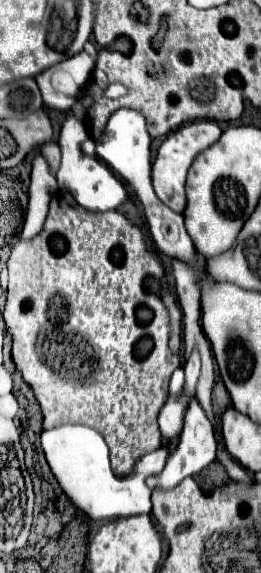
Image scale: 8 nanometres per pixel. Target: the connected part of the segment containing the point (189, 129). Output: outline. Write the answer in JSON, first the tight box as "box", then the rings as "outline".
{"box":[152,120,222,212],"outline":[[[200,120],[200,122],[192,122],[192,124],[184,124],[180,126],[176,132],[168,134],[168,138],[160,144],[154,166],[152,166],[152,186],[156,190],[156,196],[174,212],[184,212],[186,208],[186,192],[184,192],[184,184],[186,184],[186,174],[188,168],[192,166],[194,158],[198,152],[210,148],[214,142],[218,142],[218,138],[222,136],[222,130],[216,122],[212,120]]]}

